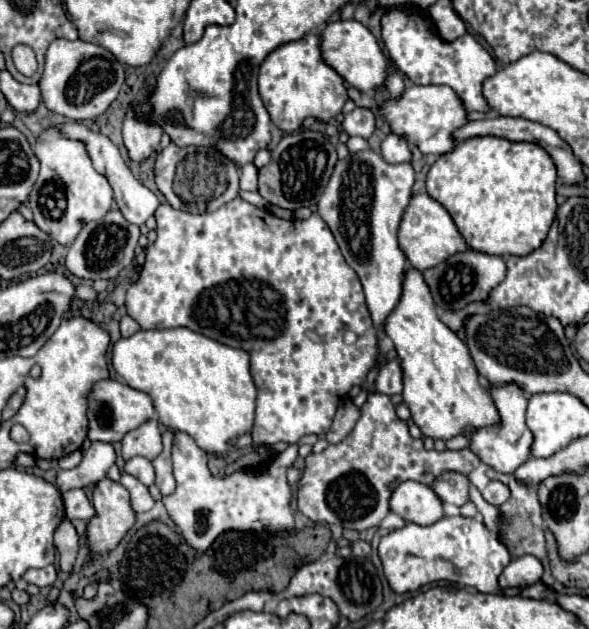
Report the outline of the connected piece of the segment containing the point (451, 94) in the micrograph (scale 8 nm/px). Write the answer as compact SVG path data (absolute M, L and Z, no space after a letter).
M410 86L400 100L390 100L382 108L384 118L390 122L392 132L416 144L424 154L446 154L454 150L454 132L466 126L468 112L460 96L448 86Z

